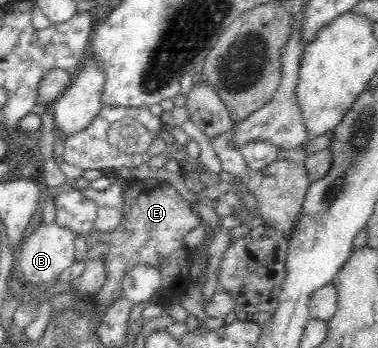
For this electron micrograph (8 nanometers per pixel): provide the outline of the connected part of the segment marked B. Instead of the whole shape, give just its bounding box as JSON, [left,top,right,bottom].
[16,222,76,285]

